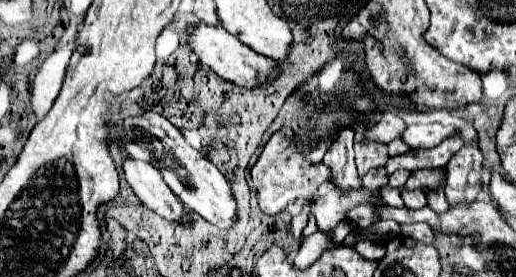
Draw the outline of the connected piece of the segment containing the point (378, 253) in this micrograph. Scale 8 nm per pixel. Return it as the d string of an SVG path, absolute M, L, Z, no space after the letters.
M363 240L358 242L356 246L354 246L364 258L368 258L368 260L380 260L382 256L384 256L384 246L380 246L380 244L376 244L376 242L372 240Z

